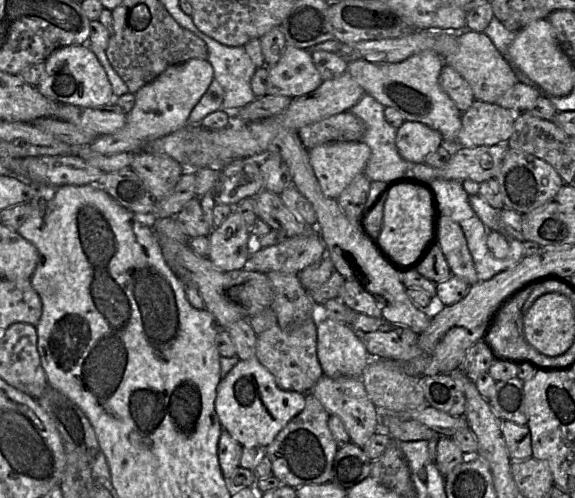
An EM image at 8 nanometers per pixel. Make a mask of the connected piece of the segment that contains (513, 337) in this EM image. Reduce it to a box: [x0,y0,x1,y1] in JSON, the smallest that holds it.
[486,289,538,362]

